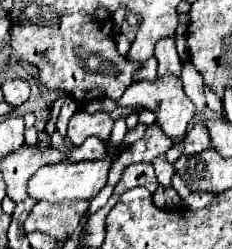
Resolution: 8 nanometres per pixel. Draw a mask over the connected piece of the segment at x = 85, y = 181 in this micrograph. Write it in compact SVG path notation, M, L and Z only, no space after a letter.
M107 147L107 153L103 159L97 159L97 161L79 161L79 163L59 163L59 165L45 165L41 167L31 179L29 179L29 195L37 201L49 201L49 203L55 203L55 201L63 201L63 199L93 199L107 183L107 173L111 169L111 151Z

